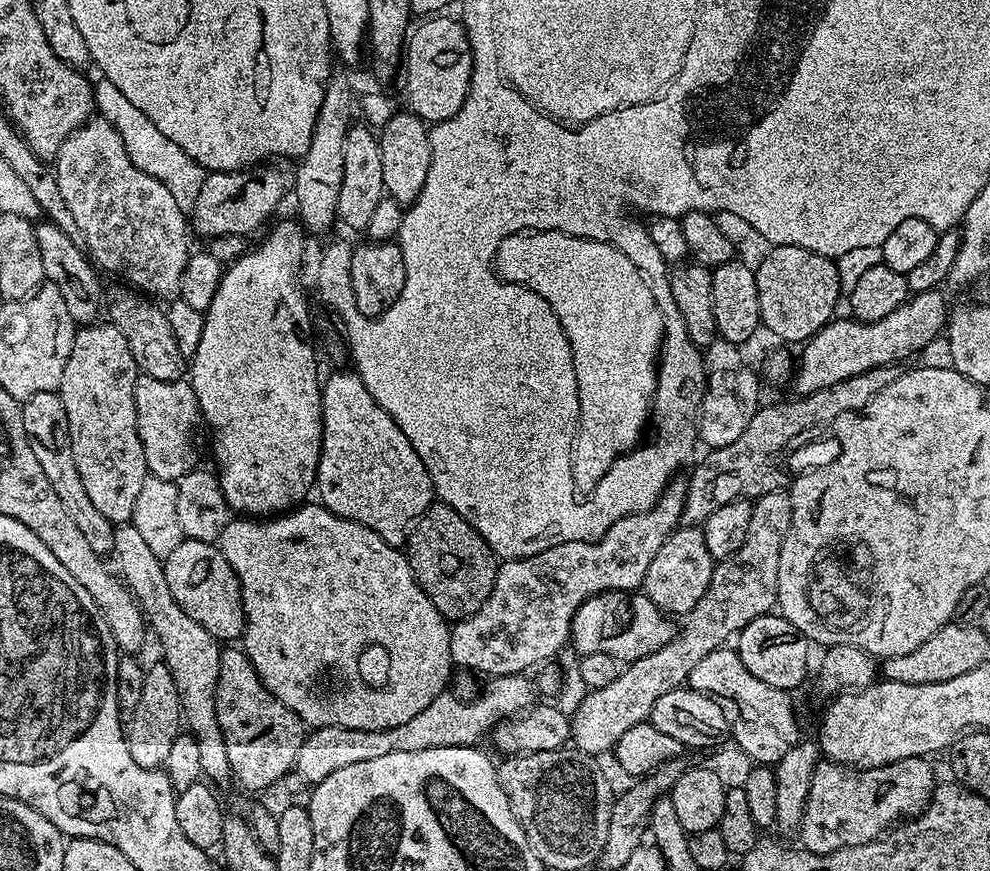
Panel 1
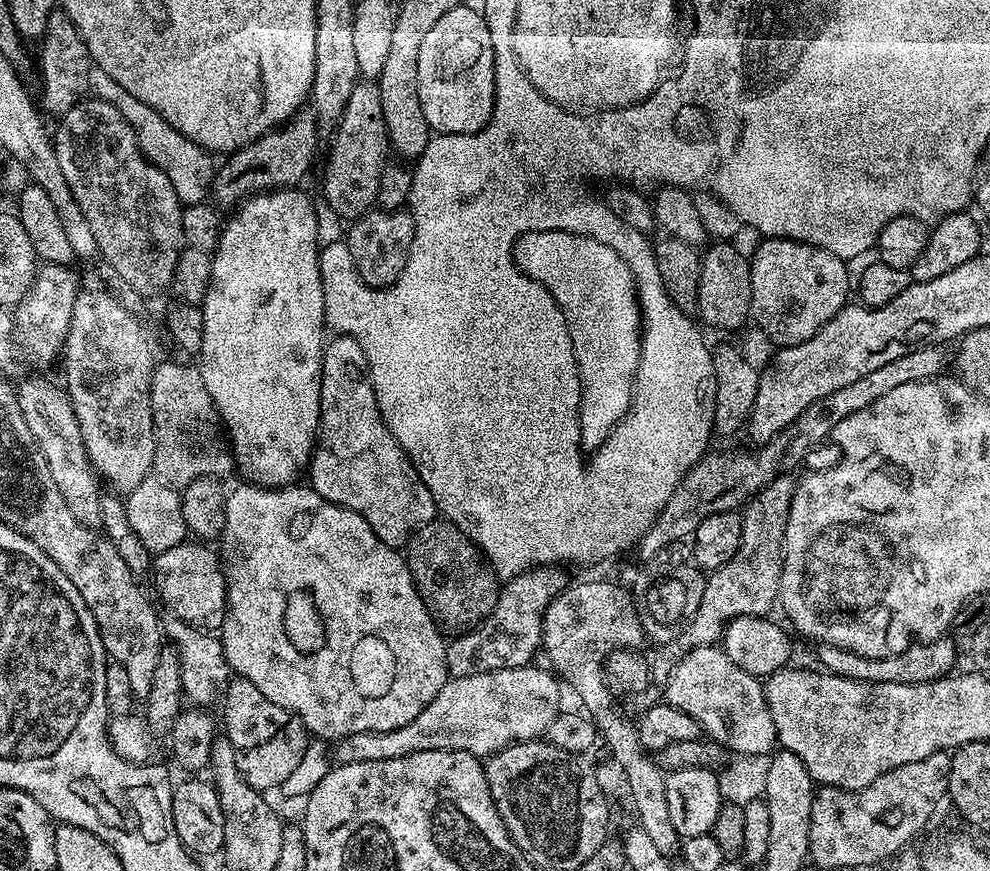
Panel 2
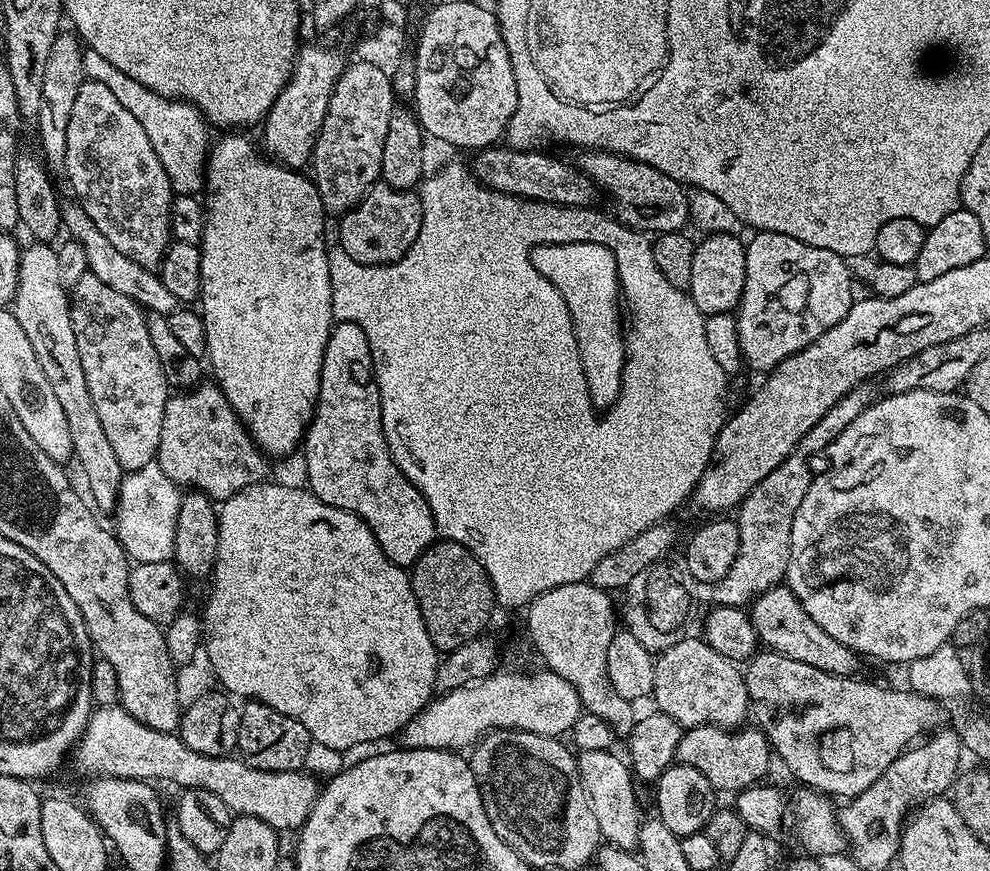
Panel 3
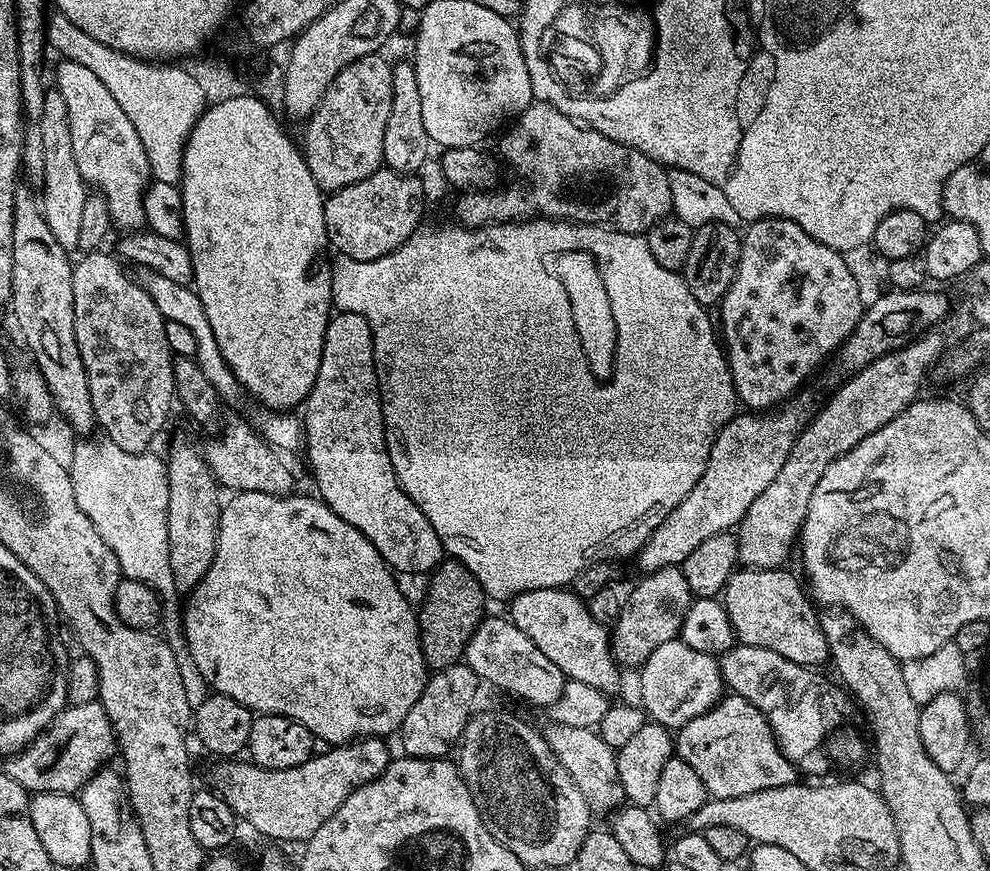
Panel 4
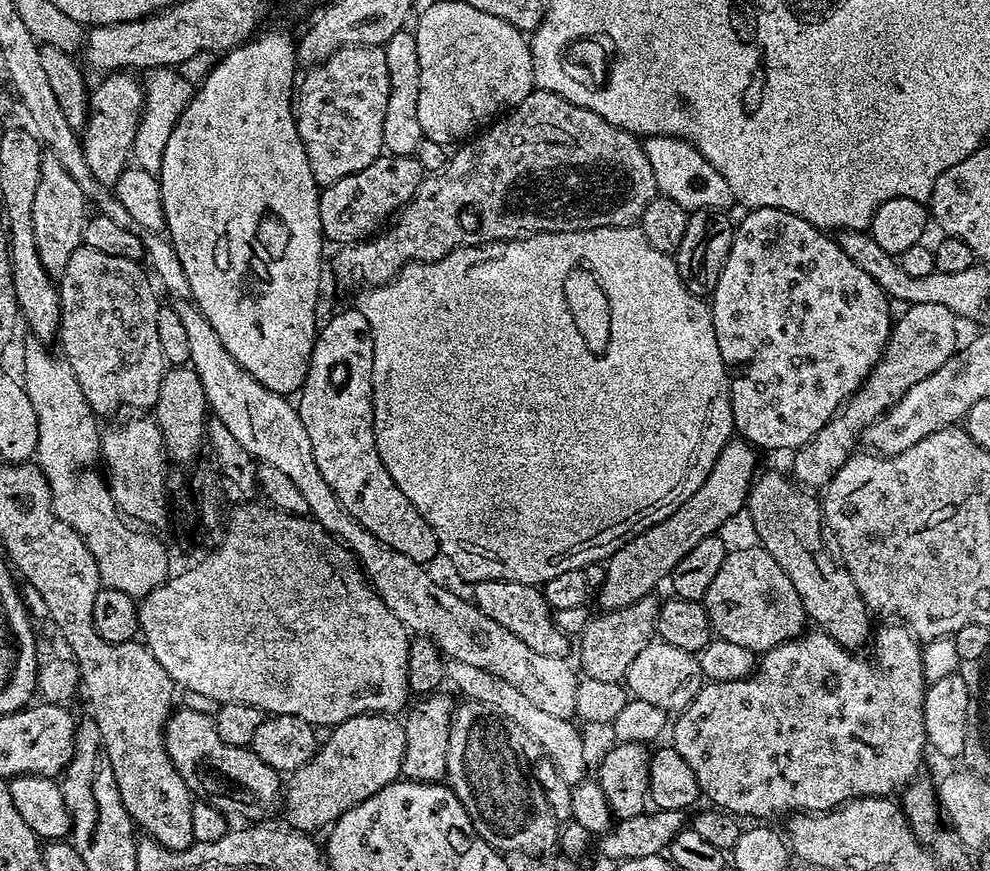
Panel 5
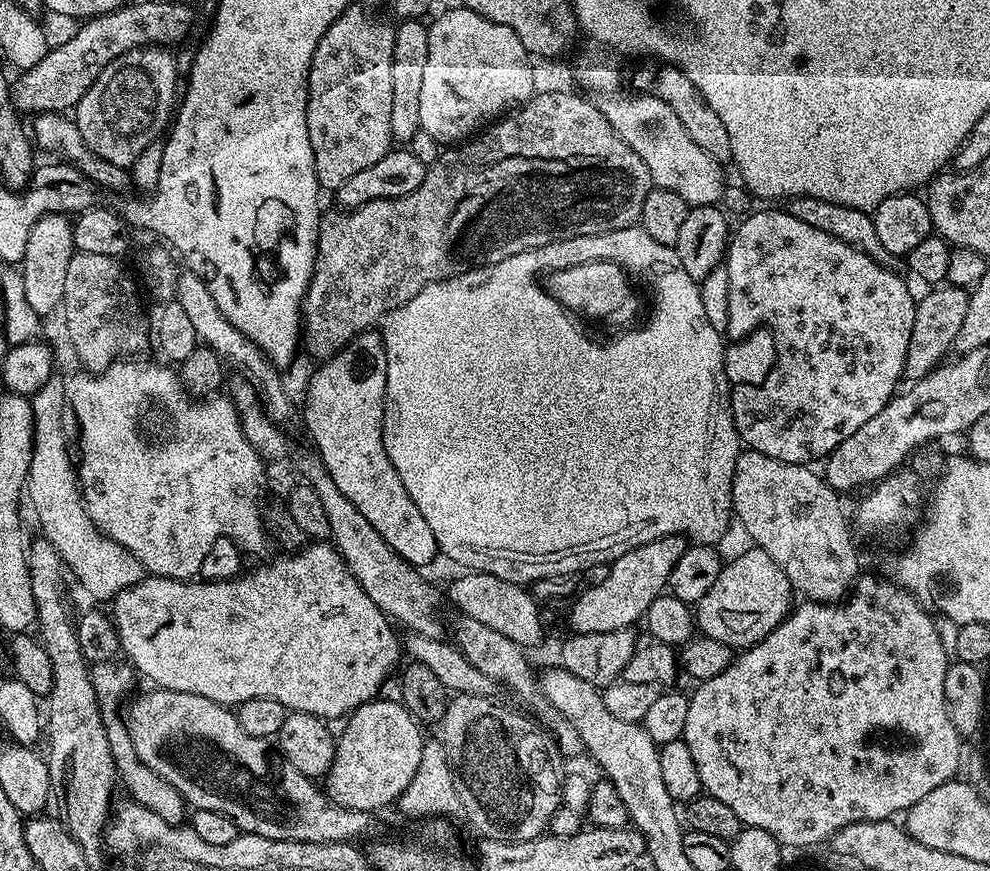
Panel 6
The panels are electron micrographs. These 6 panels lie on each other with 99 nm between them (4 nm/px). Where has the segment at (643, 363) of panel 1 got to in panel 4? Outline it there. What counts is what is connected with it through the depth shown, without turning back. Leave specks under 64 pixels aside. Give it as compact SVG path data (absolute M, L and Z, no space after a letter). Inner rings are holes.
M562 252L555 257L554 274L562 282L566 290L566 298L570 298L570 310L574 314L574 326L578 330L578 342L582 342L582 354L586 354L586 362L590 370L602 382L607 381L616 365L616 323L610 310L610 294L606 286L602 286L602 274L596 265L596 259L585 252Z

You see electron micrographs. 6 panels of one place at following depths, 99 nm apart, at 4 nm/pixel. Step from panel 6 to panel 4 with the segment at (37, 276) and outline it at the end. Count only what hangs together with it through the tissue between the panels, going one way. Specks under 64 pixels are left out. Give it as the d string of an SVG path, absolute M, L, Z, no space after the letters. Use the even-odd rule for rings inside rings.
M57 90L45 91L39 126L42 130L42 184L38 188L40 209L44 211L46 226L50 226L50 234L58 238L62 247L76 250L78 249L78 233L82 227L82 210L86 206L90 188L79 173L77 163L74 162L66 103Z

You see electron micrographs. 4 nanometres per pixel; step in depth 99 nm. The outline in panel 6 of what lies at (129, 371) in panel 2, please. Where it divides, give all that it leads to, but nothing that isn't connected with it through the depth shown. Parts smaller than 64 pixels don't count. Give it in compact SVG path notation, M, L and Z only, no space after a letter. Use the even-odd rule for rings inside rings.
M73 251L70 266L66 266L64 328L77 358L92 374L104 372L113 360L147 353L148 340L150 344L150 316L144 313L131 274L120 264L114 256Z

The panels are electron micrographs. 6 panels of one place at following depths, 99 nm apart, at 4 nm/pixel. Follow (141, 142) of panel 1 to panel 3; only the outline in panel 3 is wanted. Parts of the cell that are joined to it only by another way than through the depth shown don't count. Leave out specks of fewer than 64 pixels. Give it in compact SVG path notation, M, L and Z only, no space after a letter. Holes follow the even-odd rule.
M90 50L84 53L84 75L89 80L105 85L122 105L138 118L138 122L142 124L147 137L150 138L154 153L158 154L158 159L166 170L175 195L196 196L200 191L201 193L205 191L210 151L210 139L208 140L210 125L194 105L187 104L185 100L171 100L162 94L154 94L154 90L146 90L142 82L134 82L134 78L122 74L118 66L106 62L102 54L94 54Z

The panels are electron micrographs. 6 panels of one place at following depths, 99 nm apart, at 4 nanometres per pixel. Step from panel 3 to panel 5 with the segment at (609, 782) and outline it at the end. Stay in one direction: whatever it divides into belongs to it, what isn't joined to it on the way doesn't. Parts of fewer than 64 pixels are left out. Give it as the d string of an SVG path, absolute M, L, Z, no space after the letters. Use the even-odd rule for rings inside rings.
M453 661L448 668L449 681L465 695L471 703L486 707L499 713L512 722L517 722L530 738L542 746L546 755L554 762L559 776L570 786L585 781L586 774L586 748L579 730L572 720L557 718L554 714L544 713L526 694L511 686L510 682L503 681L496 674L481 670L478 666L467 665Z

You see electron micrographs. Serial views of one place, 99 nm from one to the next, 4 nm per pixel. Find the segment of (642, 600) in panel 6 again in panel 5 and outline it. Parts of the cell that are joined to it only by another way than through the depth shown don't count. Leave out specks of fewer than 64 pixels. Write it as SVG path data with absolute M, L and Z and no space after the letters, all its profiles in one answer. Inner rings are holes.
M733 438L728 441L706 482L674 514L662 522L650 526L638 534L626 546L622 546L606 561L608 569L604 572L604 581L600 584L600 604L604 610L619 610L639 604L647 596L653 595L660 583L667 581L672 571L702 542L702 538L717 535L720 527L728 518L746 507L748 493L752 488L756 468L757 449L746 440Z

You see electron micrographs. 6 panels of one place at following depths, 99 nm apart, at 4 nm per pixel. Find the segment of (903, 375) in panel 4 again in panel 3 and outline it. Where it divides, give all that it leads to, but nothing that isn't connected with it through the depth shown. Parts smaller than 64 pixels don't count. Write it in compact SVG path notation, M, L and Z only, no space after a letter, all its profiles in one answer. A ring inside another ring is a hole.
M868 386L847 392L801 438L795 454L786 457L777 468L770 470L770 474L766 474L766 478L762 478L762 482L758 482L758 486L754 486L754 490L750 490L738 509L740 516L737 515L734 520L741 535L738 554L726 578L711 585L713 605L728 604L732 608L744 608L787 577L794 514L798 514L798 506L802 506L802 498L806 498L806 490L812 484L813 472L808 465L808 457L827 450L838 434L842 434L842 430L846 430L846 426L850 426L850 422L854 422L854 418L858 418L858 414L862 414L862 410L866 410L873 400L874 395Z

